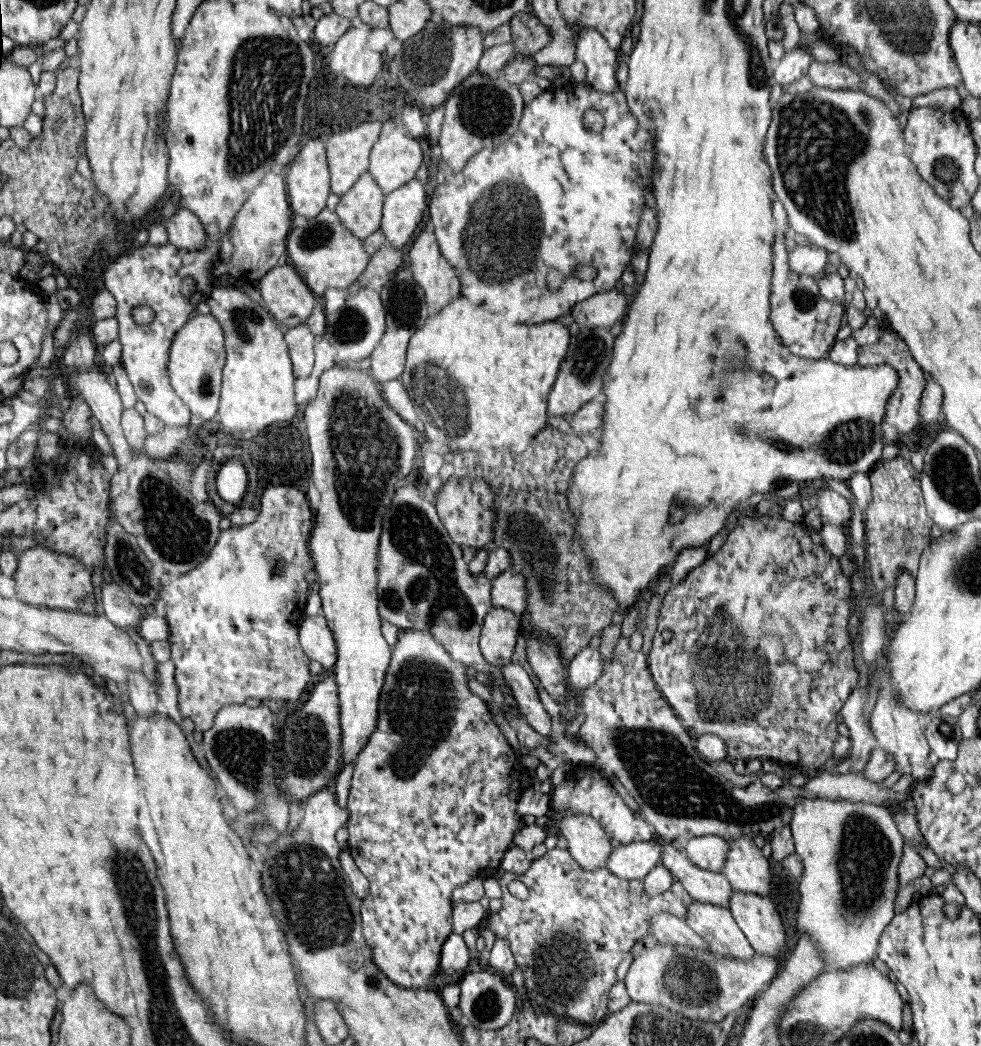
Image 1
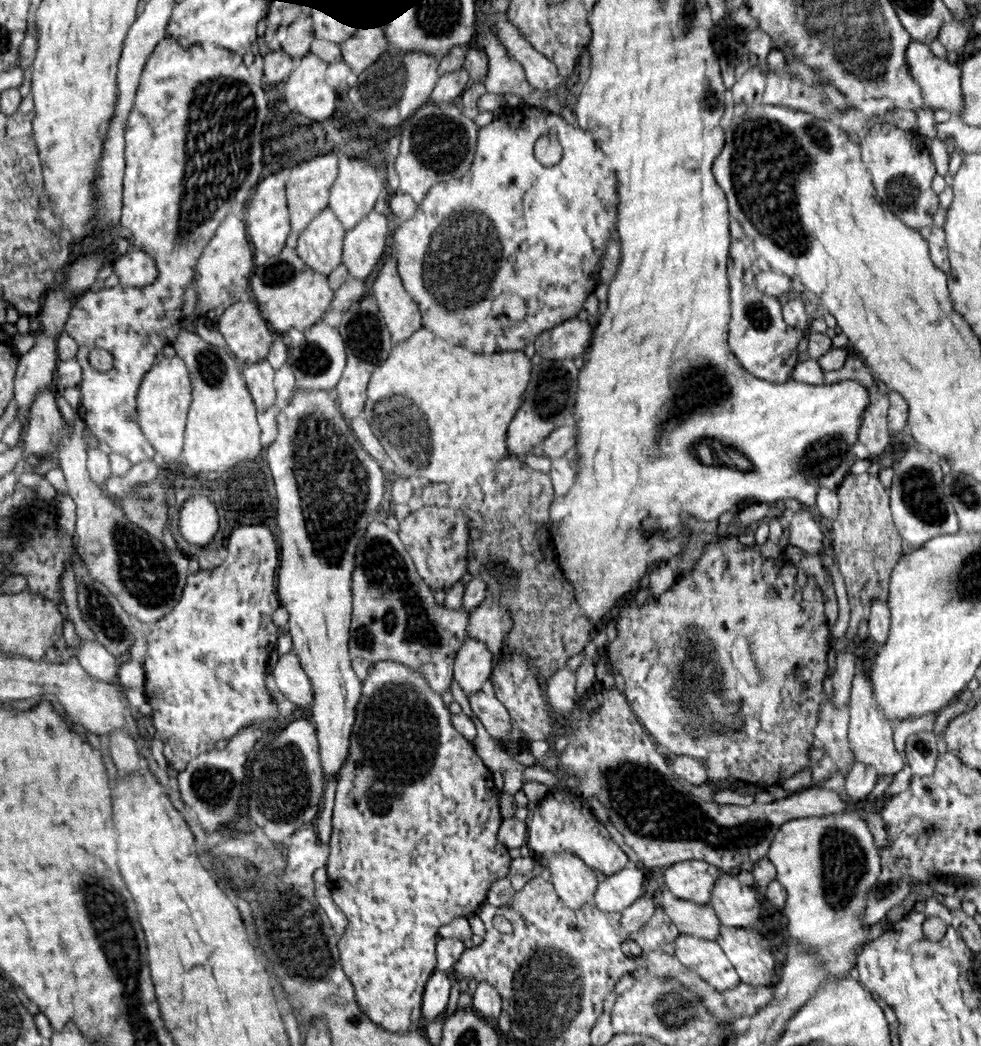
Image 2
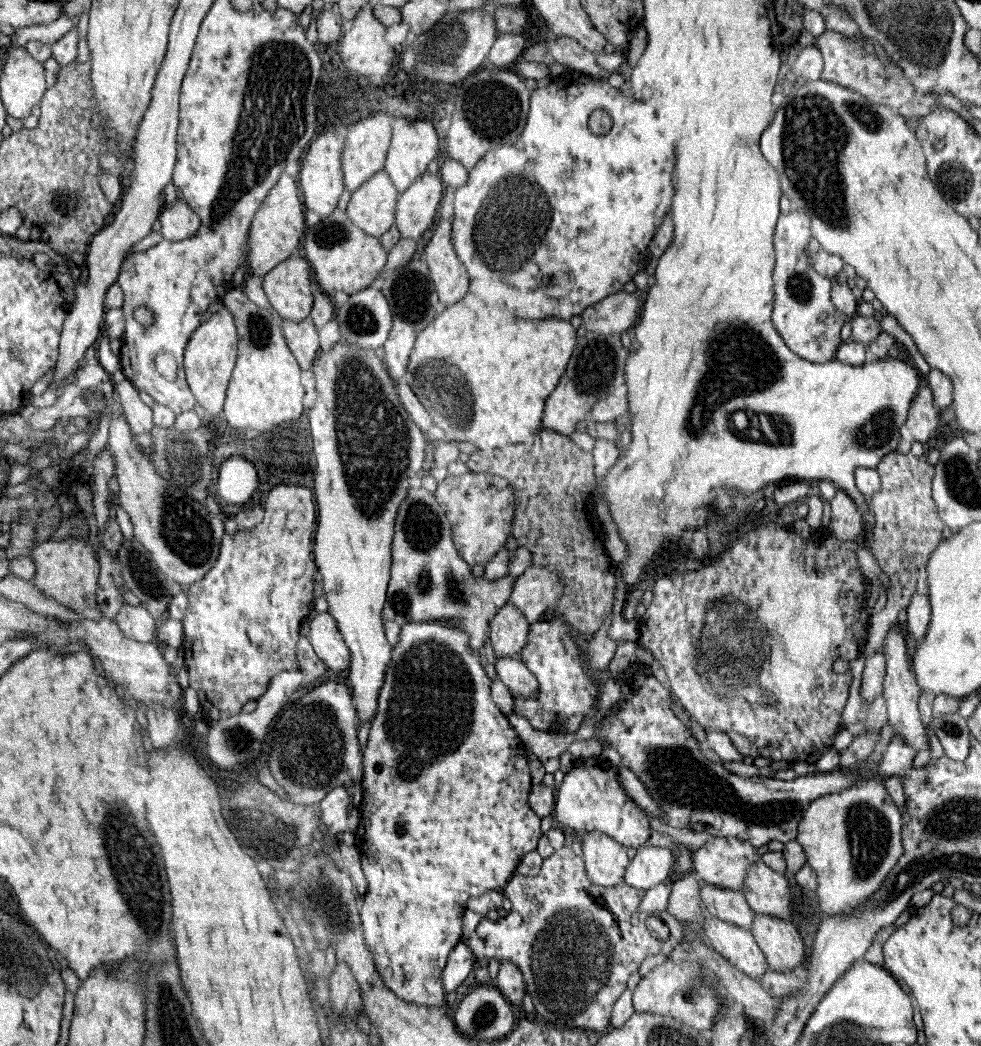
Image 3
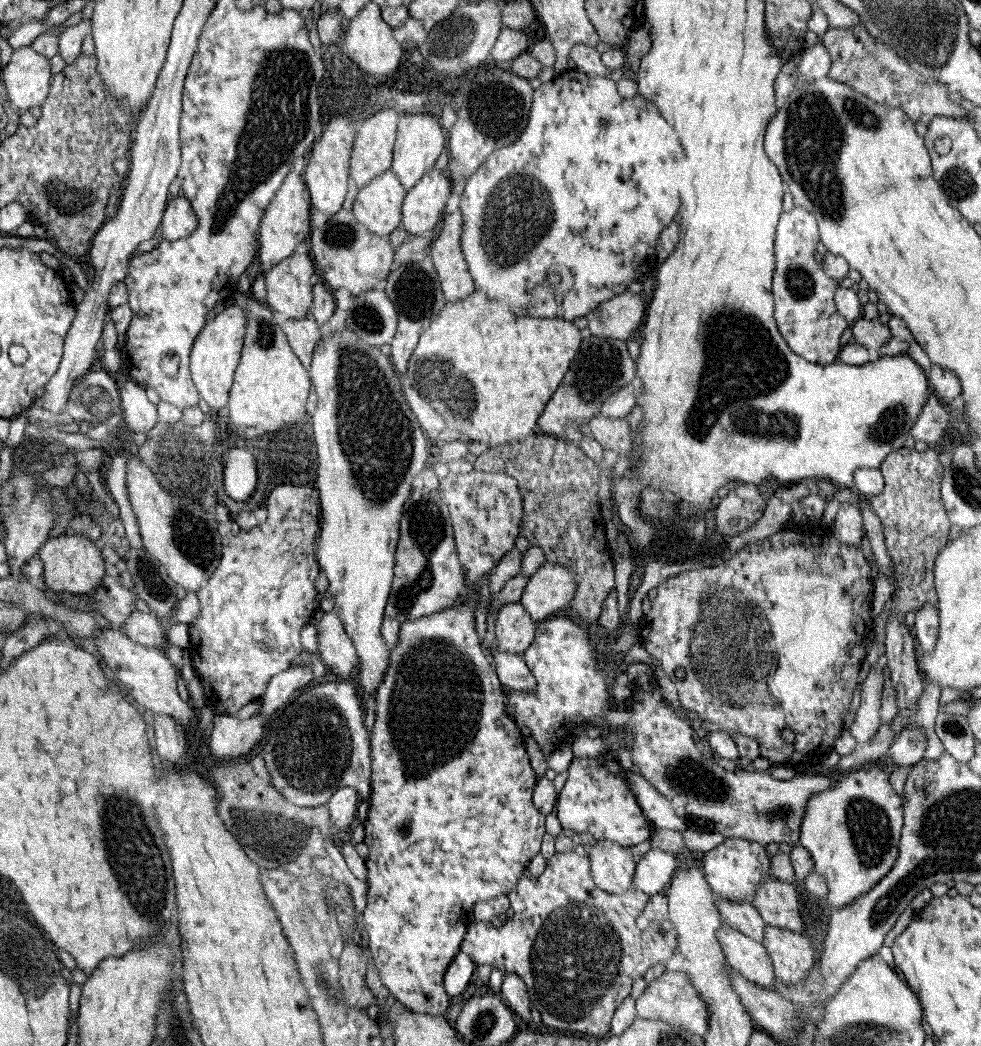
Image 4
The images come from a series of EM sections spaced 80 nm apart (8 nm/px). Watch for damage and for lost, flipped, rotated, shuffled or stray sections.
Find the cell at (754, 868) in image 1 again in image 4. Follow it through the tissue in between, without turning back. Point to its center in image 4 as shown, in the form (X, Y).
(778, 903)

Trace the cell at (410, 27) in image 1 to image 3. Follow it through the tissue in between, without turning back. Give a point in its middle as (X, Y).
(429, 5)

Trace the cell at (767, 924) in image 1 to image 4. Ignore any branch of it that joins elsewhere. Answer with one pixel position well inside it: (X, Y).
(793, 959)

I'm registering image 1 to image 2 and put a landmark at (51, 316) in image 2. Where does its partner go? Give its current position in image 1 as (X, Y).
(94, 270)

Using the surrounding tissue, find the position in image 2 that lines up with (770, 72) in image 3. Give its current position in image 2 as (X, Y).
(719, 95)

